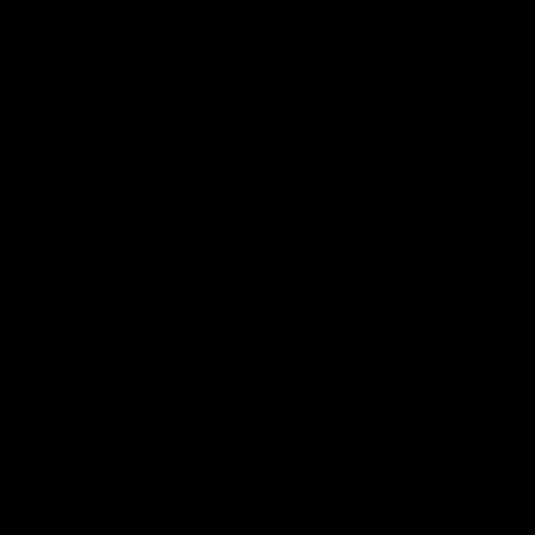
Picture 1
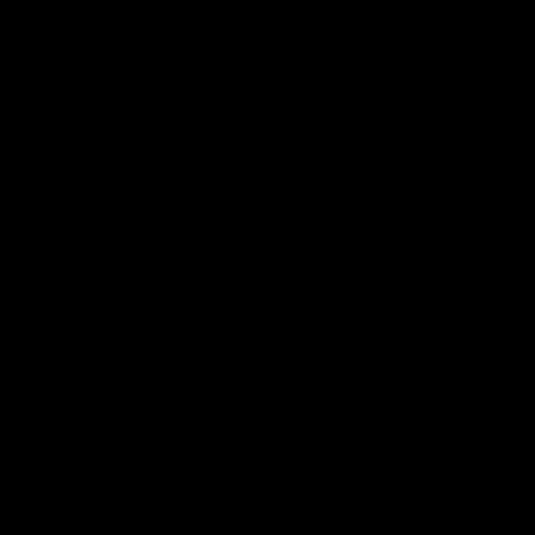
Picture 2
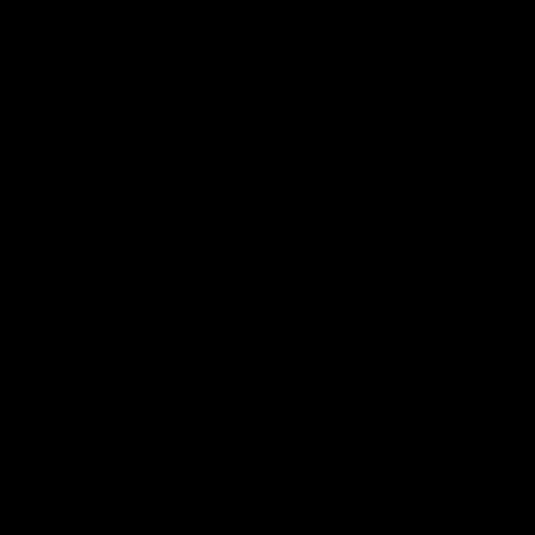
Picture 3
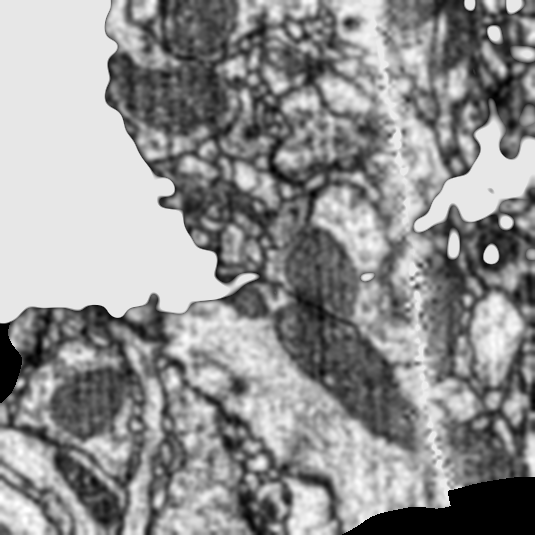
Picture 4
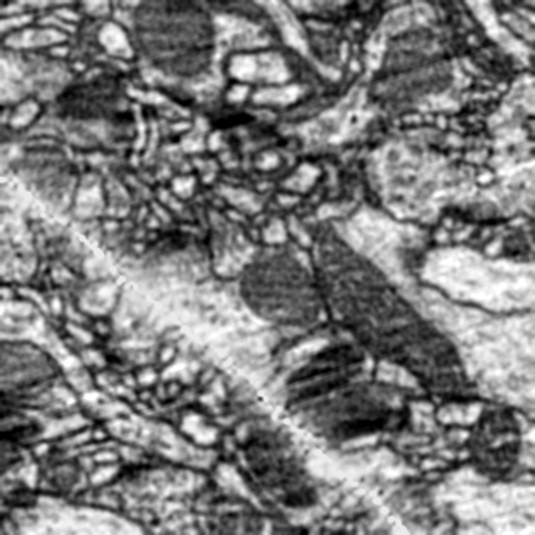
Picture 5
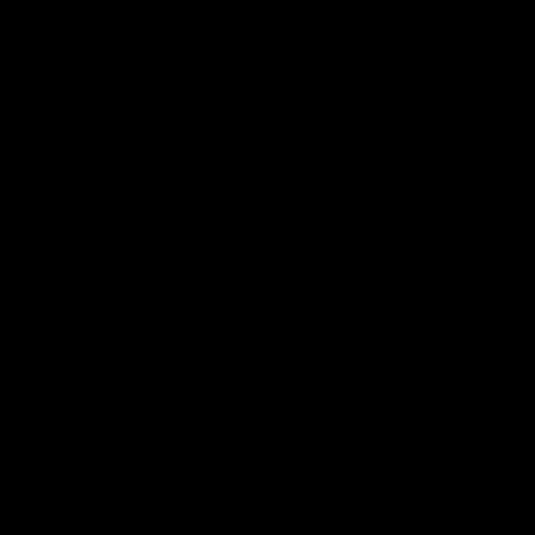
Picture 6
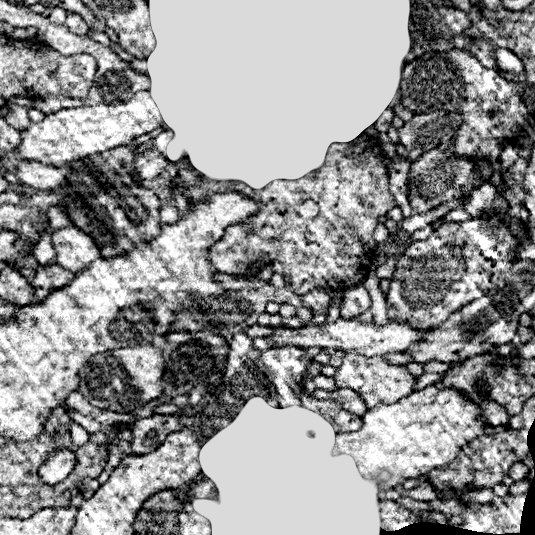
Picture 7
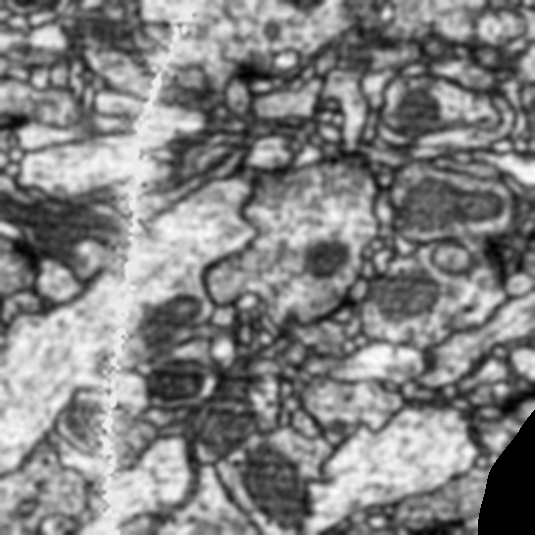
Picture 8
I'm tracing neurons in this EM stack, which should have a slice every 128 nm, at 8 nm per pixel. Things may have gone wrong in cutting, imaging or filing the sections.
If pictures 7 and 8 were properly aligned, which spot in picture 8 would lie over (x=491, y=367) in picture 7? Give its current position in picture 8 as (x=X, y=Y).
(x=467, y=398)

